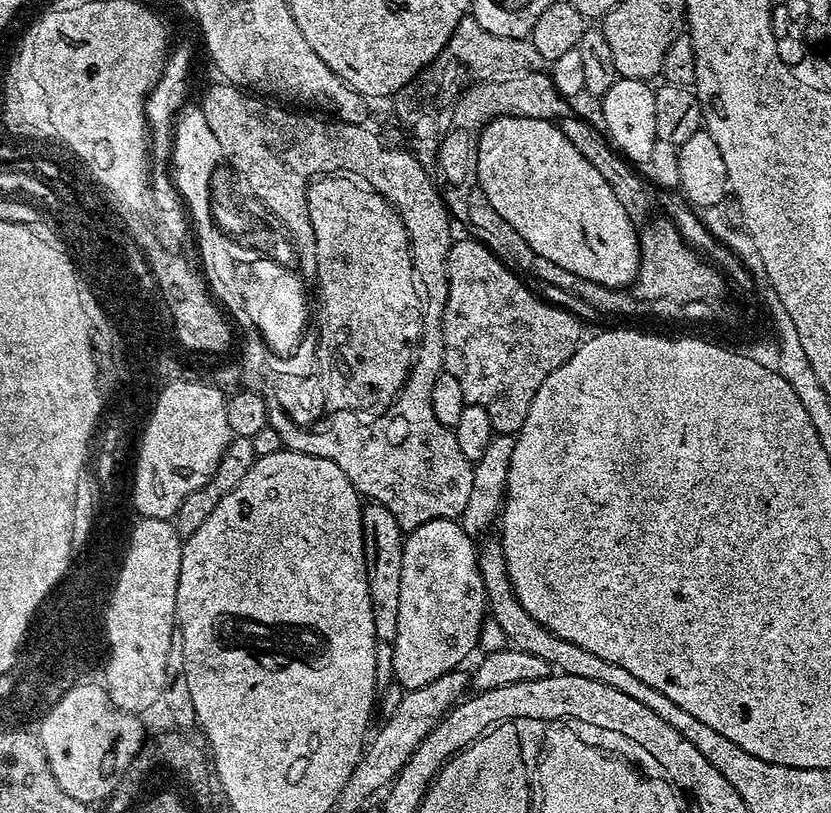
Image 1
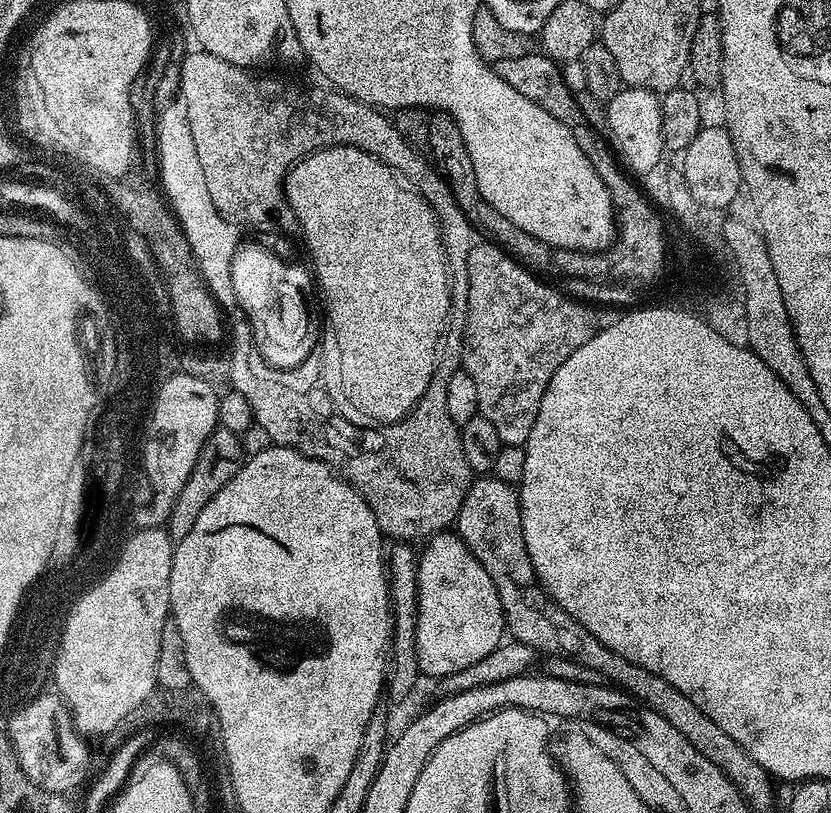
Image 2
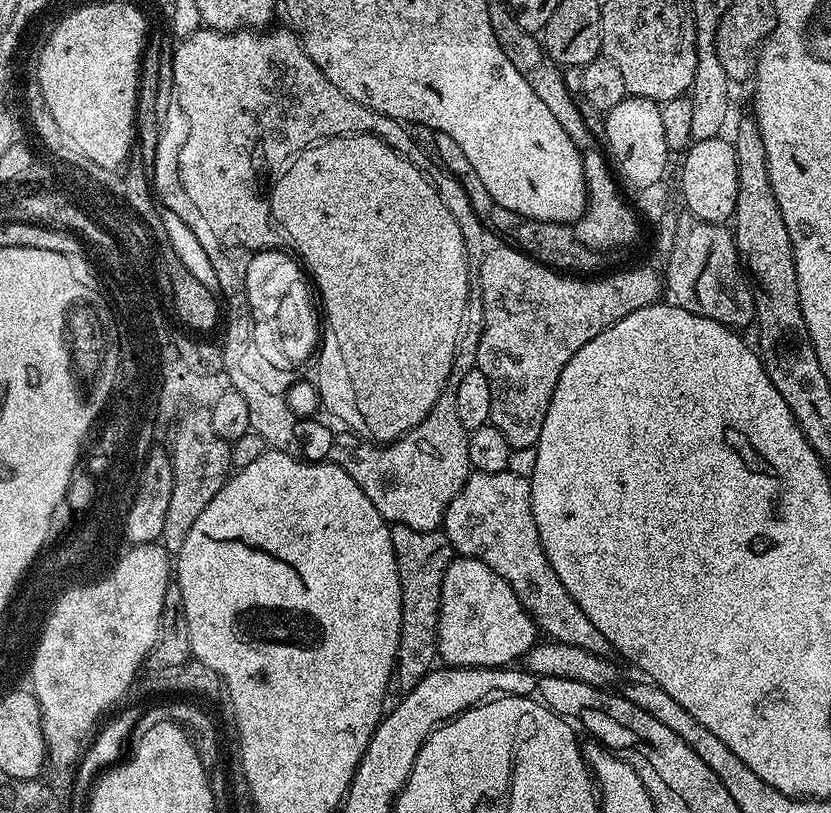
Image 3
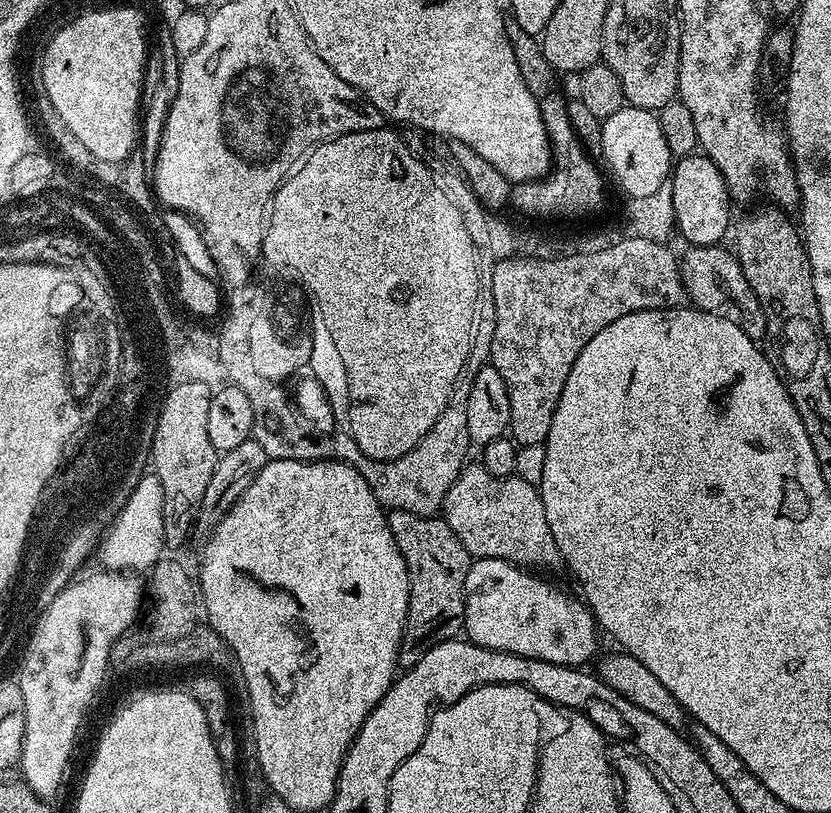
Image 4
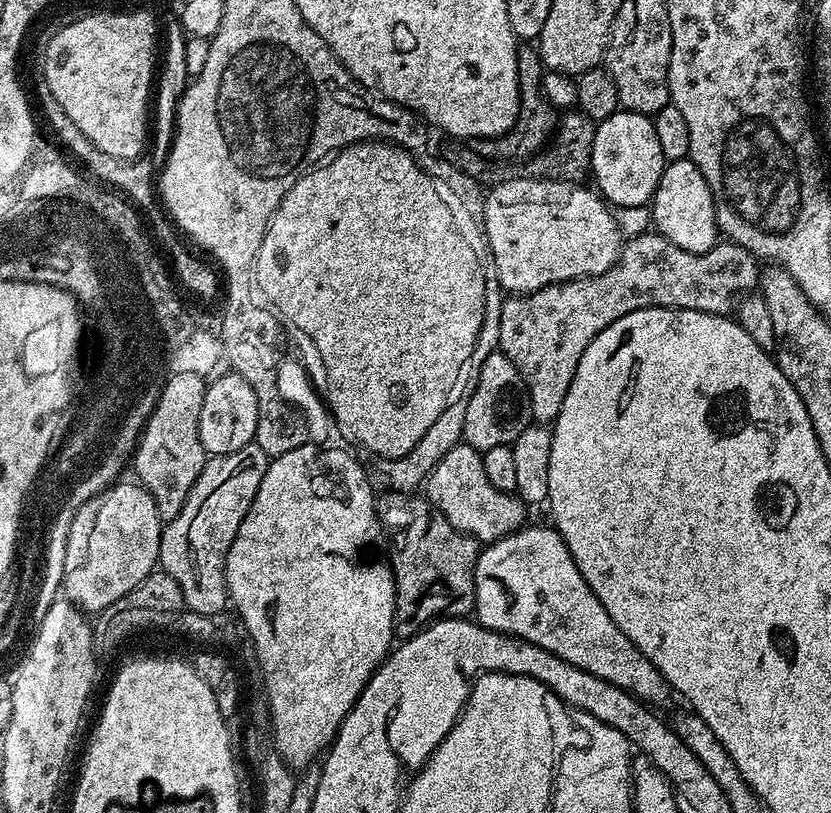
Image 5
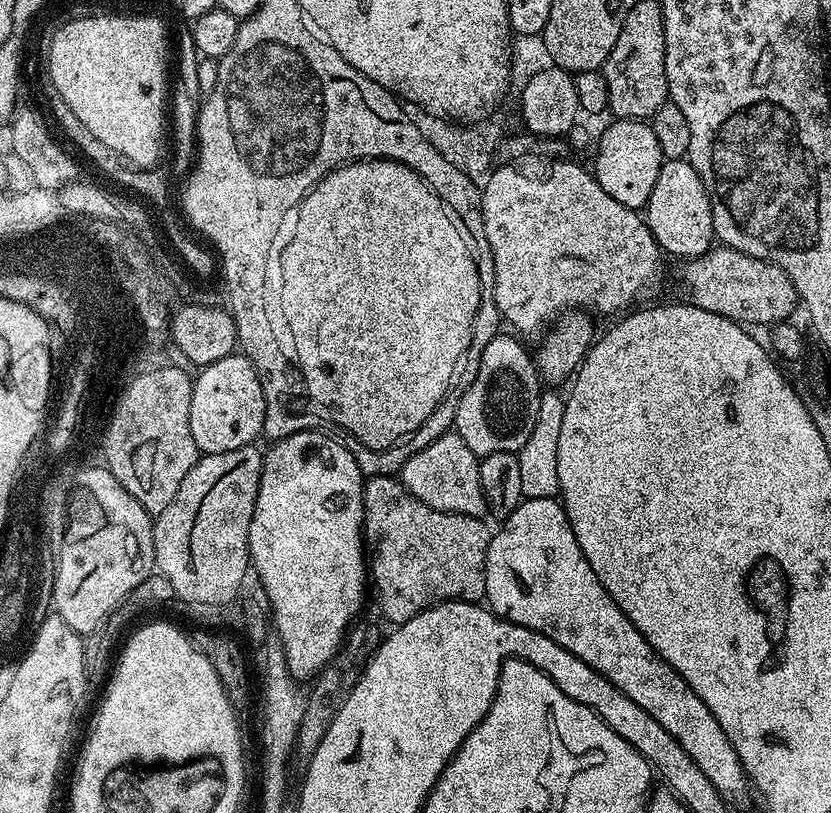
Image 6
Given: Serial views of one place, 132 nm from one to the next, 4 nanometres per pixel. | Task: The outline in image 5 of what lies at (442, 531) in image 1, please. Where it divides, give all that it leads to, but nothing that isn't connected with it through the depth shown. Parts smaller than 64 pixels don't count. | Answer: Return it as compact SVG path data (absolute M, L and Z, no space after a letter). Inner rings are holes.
M531 524L481 547L480 557L476 559L474 609L478 623L483 628L534 642L534 646L542 646L542 650L550 650L550 654L558 654L558 658L631 692L636 699L649 706L664 704L668 699L673 699L674 693L666 678L662 678L650 658L646 658L646 654L642 654L642 650L638 650L638 646L634 646L634 642L630 642L630 638L626 638L626 634L622 634L622 630L614 626L614 618L606 614L606 606L598 602L598 594L594 594L594 590L586 586L586 578L582 578L562 534L552 526L539 528L538 525Z

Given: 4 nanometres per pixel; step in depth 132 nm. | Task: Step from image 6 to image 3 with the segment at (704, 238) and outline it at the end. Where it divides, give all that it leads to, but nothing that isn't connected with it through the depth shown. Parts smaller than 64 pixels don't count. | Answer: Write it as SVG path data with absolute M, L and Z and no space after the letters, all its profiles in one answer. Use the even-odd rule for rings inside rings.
M719 135L707 138L705 141L693 140L683 153L680 168L678 167L679 187L683 196L683 204L687 211L693 213L698 219L708 223L721 224L731 221L736 215L736 203L738 202L738 158L736 146L731 139Z

